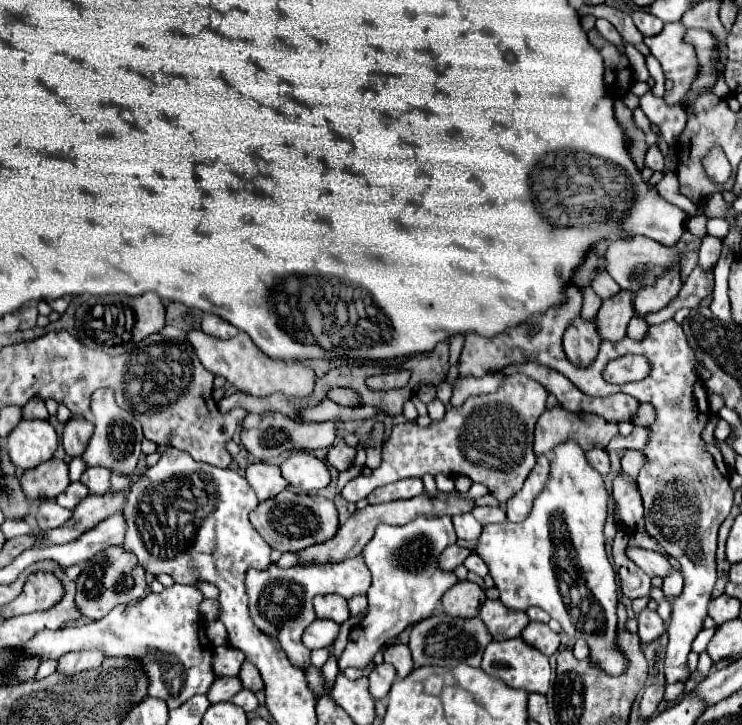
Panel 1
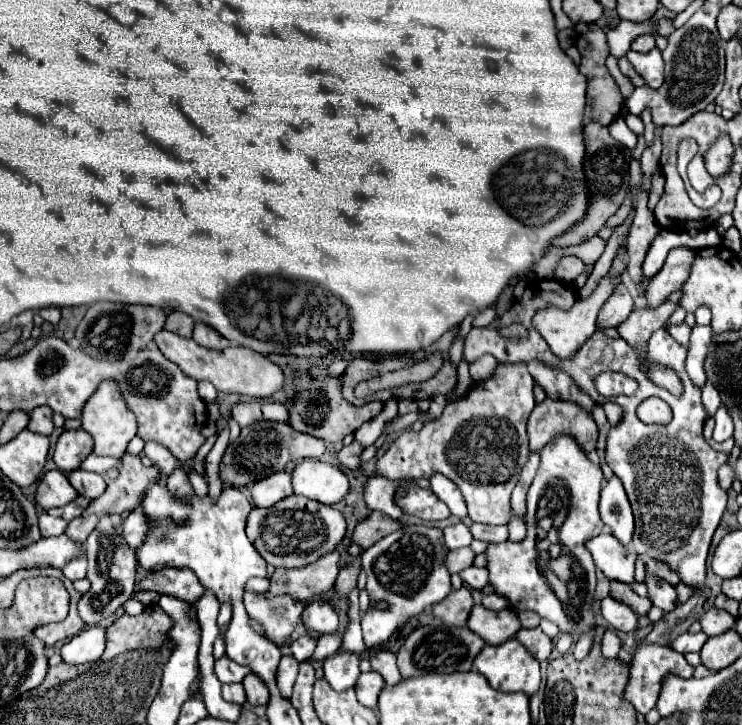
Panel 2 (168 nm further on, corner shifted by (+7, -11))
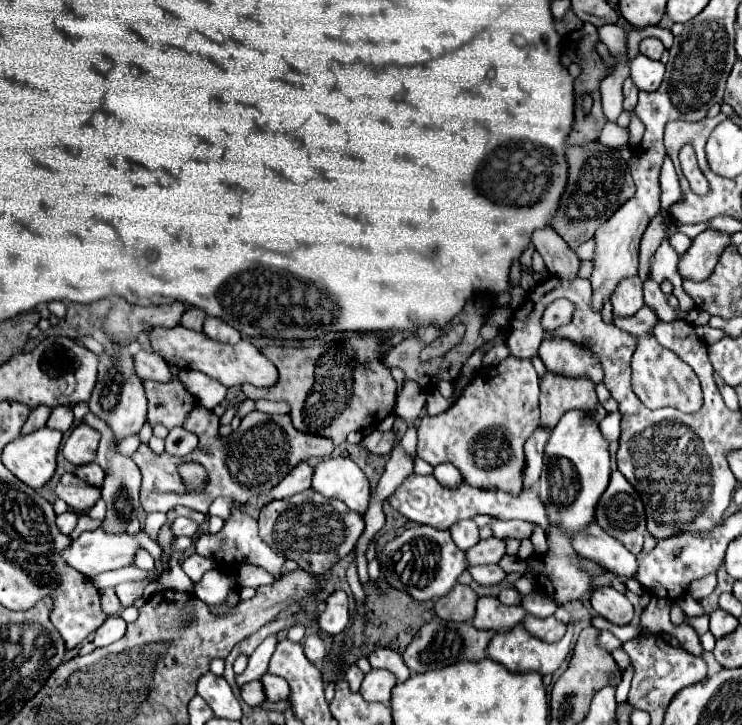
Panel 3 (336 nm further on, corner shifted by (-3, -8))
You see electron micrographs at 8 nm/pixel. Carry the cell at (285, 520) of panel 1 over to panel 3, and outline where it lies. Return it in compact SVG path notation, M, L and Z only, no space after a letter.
M307 489L293 497L271 501L259 515L259 537L279 555L293 559L299 567L313 575L327 573L339 559L349 555L365 529L359 513L347 509L337 499L327 499L321 493Z

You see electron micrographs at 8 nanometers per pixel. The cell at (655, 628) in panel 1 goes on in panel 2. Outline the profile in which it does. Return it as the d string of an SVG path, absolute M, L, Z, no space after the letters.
M611 596L603 598L601 602L601 614L603 618L615 628L615 630L621 630L621 632L635 632L639 628L639 618L637 614L625 606L623 602L617 602L613 600Z

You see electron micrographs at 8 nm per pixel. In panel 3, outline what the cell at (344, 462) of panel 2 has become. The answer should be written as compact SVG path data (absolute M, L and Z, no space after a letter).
M373 431L369 437L365 437L361 441L363 447L367 447L371 453L377 453L377 455L387 455L391 453L393 445L395 445L395 433L393 431Z

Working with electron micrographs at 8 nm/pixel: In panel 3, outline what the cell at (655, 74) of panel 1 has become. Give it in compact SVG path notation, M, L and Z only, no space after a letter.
M665 159L663 167L661 167L659 183L661 183L661 207L667 211L671 205L675 205L683 199L683 191L681 191L675 167L669 159Z

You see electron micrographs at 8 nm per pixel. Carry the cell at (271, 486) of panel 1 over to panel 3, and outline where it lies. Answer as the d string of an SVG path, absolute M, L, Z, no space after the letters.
M299 463L275 489L271 489L273 499L287 499L311 487L313 467L309 463Z

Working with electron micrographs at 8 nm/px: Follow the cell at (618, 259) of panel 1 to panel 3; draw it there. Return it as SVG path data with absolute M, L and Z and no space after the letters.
M547 225L543 229L533 231L531 235L531 243L535 245L535 249L541 253L547 271L559 279L573 279L577 277L579 271L579 259L575 255L575 251L567 249L567 243Z

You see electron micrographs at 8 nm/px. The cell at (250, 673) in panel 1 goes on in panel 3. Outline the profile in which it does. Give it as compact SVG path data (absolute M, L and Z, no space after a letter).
M265 673L261 677L263 687L265 687L265 695L269 701L285 701L289 697L289 683L283 677L277 675L269 675Z

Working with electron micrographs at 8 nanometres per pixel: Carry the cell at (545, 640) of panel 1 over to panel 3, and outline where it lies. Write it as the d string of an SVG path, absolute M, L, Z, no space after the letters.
M525 615L523 619L523 627L533 633L535 637L547 641L547 643L555 643L559 641L565 631L567 631L567 625L557 621L555 617L547 617L547 619L539 619L539 617L531 617L531 615Z

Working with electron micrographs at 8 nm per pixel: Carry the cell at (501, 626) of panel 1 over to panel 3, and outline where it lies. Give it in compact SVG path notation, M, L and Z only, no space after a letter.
M479 597L477 613L473 617L473 625L477 629L493 629L493 631L509 631L525 617L525 609L521 605L507 607L497 597Z

